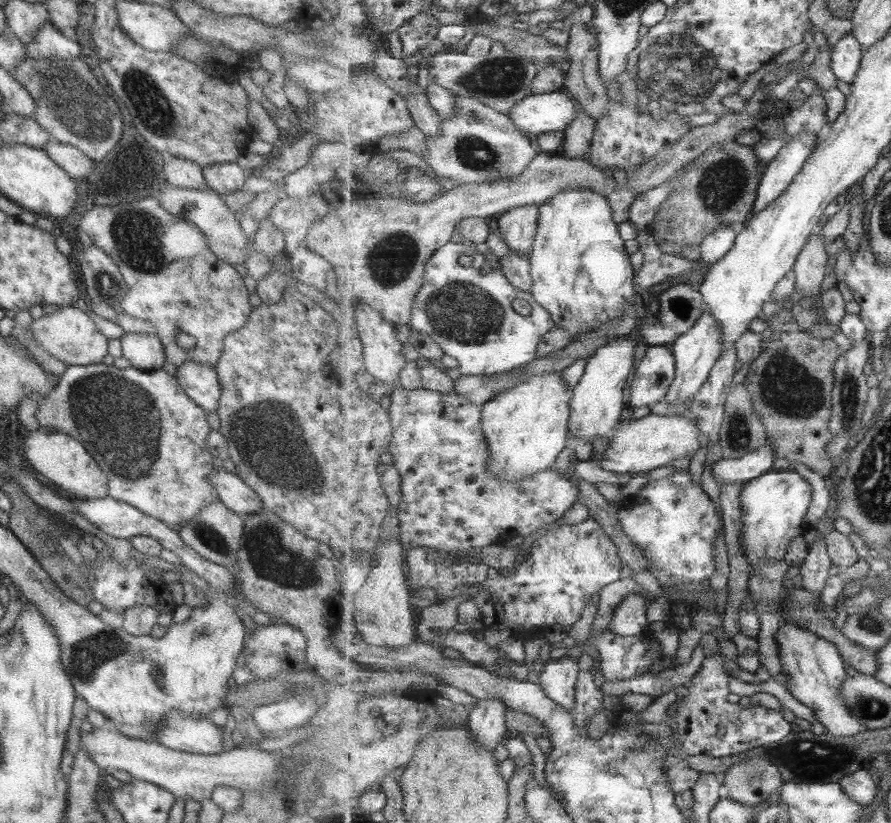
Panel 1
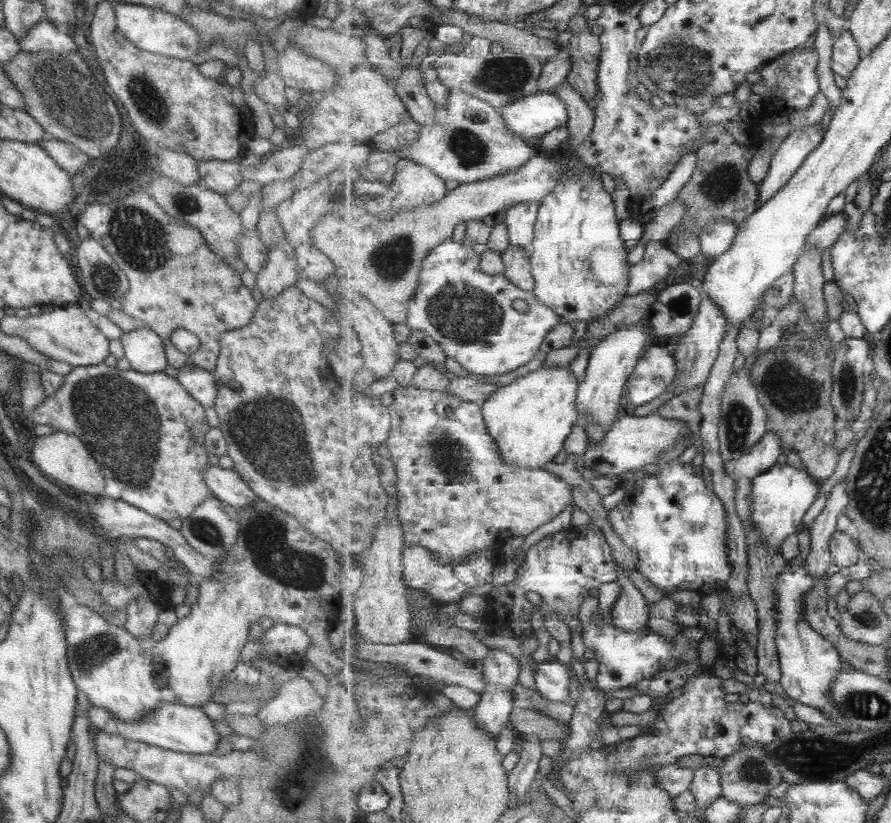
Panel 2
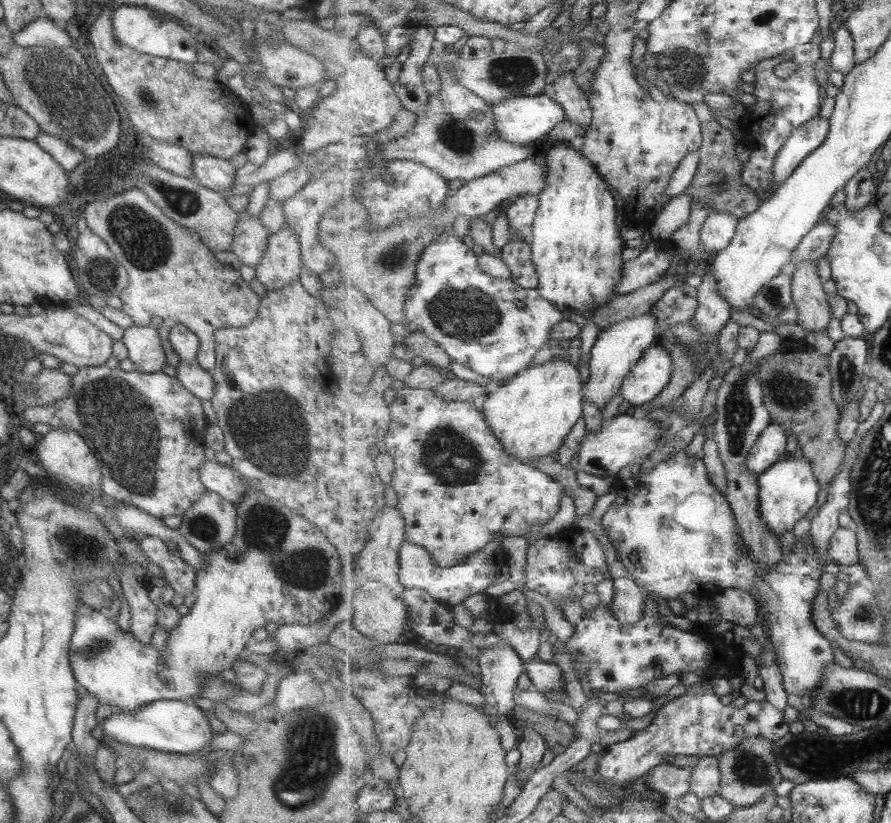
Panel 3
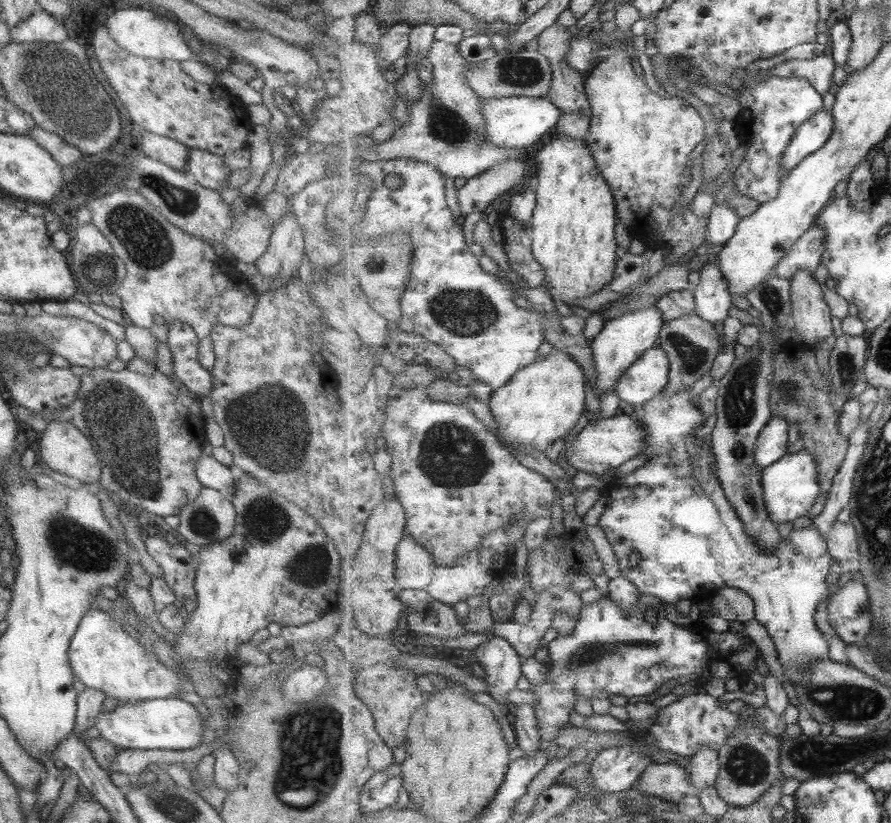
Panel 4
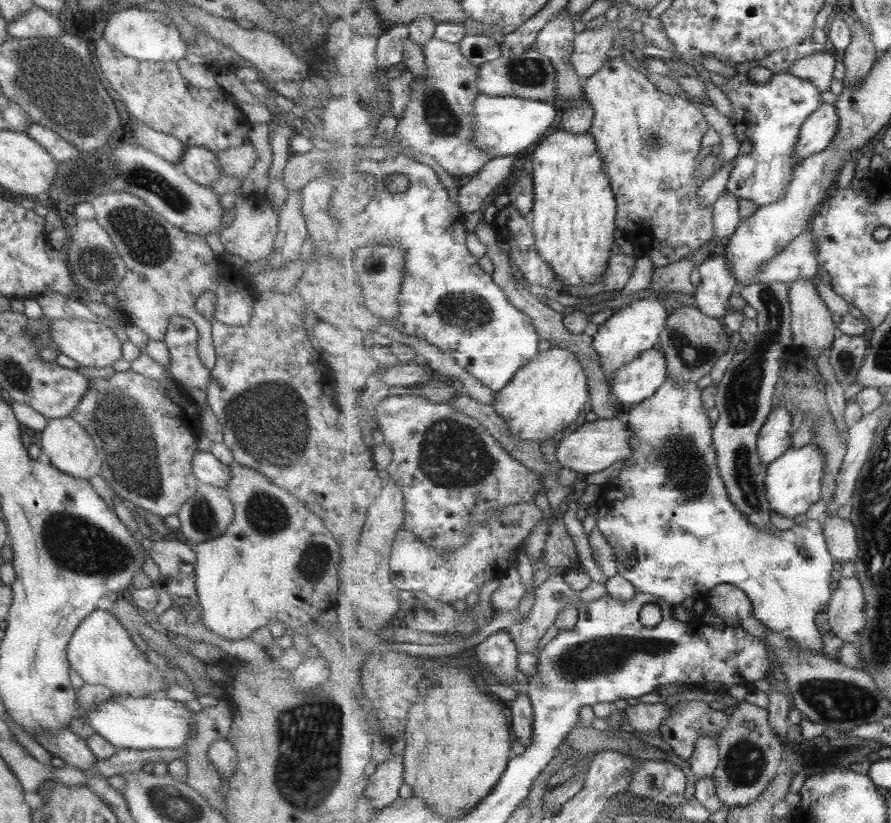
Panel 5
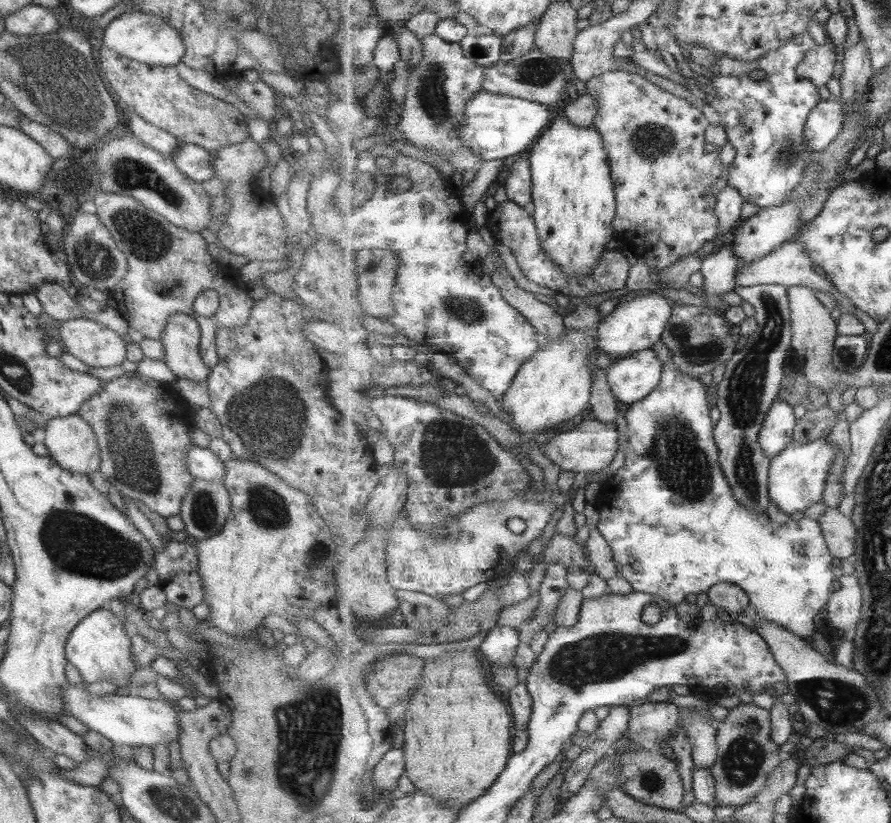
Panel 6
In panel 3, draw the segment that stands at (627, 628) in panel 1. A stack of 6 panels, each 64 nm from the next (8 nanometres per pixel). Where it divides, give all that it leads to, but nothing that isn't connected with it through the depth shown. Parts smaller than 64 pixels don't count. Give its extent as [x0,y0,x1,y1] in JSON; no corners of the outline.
[613,576,645,624]

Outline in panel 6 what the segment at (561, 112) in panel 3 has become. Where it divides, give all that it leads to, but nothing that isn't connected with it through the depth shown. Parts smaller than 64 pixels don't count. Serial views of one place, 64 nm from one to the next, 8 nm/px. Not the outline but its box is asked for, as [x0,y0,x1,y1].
[459,89,551,161]

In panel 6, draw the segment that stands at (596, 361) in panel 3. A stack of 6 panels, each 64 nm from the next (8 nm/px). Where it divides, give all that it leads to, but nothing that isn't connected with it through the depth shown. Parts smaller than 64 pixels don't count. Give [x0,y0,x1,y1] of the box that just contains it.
[597,294,673,364]

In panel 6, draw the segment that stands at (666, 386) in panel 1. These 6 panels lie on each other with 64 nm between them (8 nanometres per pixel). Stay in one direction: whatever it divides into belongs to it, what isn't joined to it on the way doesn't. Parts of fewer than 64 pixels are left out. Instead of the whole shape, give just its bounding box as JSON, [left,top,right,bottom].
[607,349,664,405]

